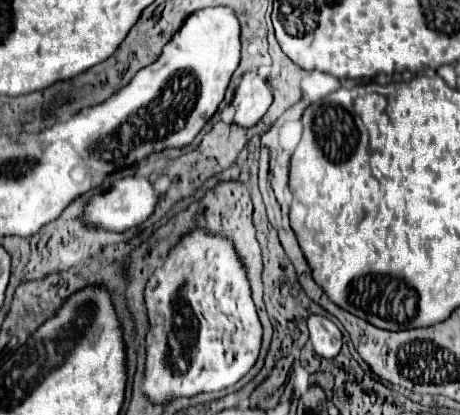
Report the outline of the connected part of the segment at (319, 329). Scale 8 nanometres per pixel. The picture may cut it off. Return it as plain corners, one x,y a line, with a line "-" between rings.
311,315
307,319
311,345
317,355
325,359
333,359
341,351
341,331
333,321
323,315

